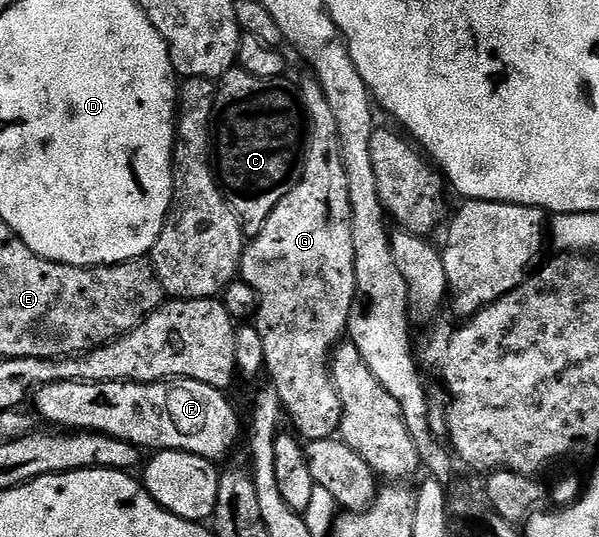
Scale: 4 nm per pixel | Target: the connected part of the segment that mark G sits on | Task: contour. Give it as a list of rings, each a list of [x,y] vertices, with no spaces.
[[[307,76],[296,86],[296,93],[308,127],[302,179],[288,196],[284,196],[284,200],[280,200],[280,204],[276,204],[272,216],[268,216],[258,235],[249,239],[242,251],[240,278],[258,293],[262,301],[258,306],[256,325],[264,343],[265,373],[270,374],[269,383],[280,392],[285,417],[295,426],[297,437],[312,443],[335,437],[342,425],[342,405],[330,379],[330,359],[334,347],[347,333],[350,309],[356,304],[356,256],[352,246],[352,200],[348,200],[348,172],[344,172],[336,115],[317,78]]]

